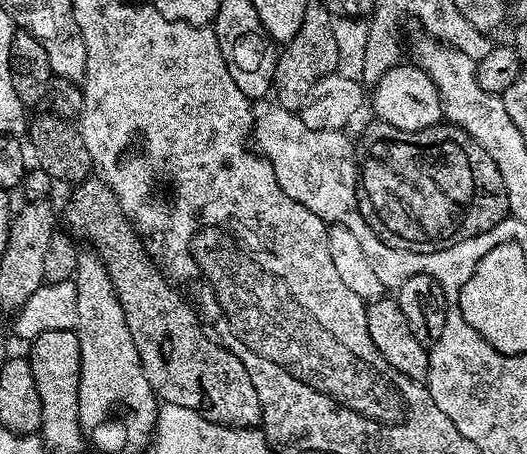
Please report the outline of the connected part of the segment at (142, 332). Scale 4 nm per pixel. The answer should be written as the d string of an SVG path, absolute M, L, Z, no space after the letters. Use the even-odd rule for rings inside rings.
M98 176L86 178L72 190L75 191L72 192L71 203L67 206L67 222L72 226L72 231L83 226L84 236L91 241L88 242L90 249L94 250L105 264L113 280L117 300L121 300L121 308L125 308L125 324L129 328L129 336L133 336L133 344L137 344L141 368L153 388L156 399L160 403L168 402L181 404L181 408L193 408L193 412L205 416L205 420L213 420L213 424L258 427L263 421L261 400L257 400L257 388L253 388L253 380L249 380L245 364L241 364L241 360L237 360L233 352L226 350L208 333L194 305L168 281L155 263L155 259L147 253L147 247L139 237L139 231L125 216L117 196L113 196L113 192Z

